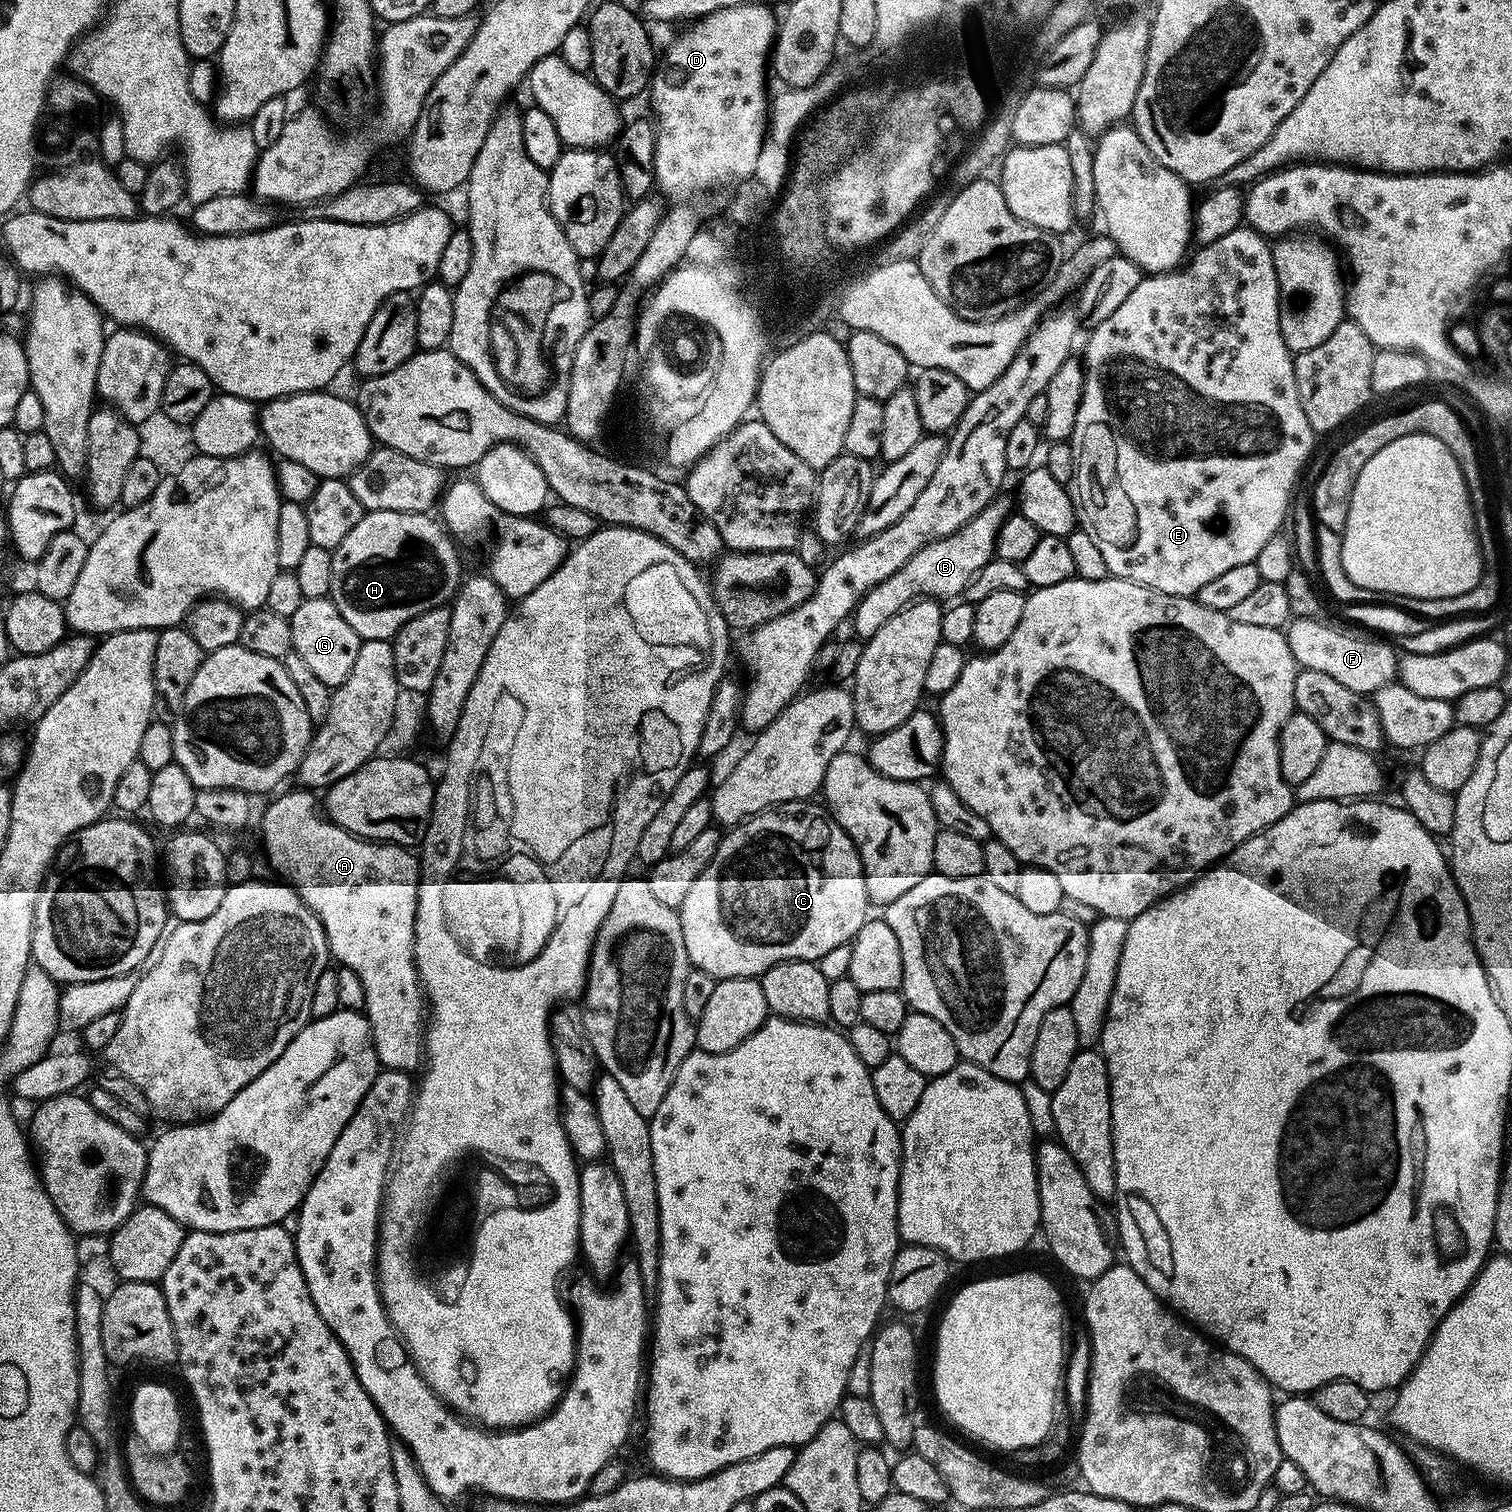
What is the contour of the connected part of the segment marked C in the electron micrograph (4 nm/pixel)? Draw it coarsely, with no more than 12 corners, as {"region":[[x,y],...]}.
{"region":[[827,811],[733,827],[679,908],[717,982],[823,961],[869,919]]}

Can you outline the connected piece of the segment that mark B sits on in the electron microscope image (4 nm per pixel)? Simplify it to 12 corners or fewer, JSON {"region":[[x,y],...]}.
{"region":[[997,498],[861,596],[866,642],[913,600],[959,597],[996,556]]}

